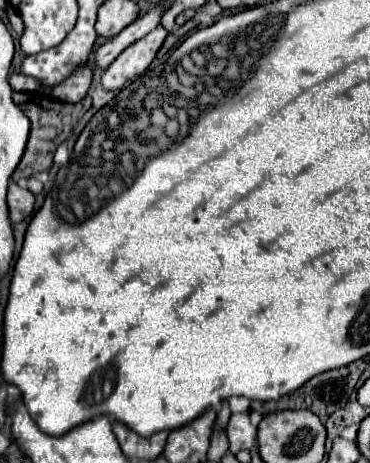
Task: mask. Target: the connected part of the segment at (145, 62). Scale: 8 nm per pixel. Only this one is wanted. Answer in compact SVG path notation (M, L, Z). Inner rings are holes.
M160 24L156 30L148 32L144 38L128 46L106 70L102 76L102 86L106 90L122 88L126 82L134 80L136 76L144 74L150 62L156 58L156 52L160 50L164 38L168 36L168 30Z

